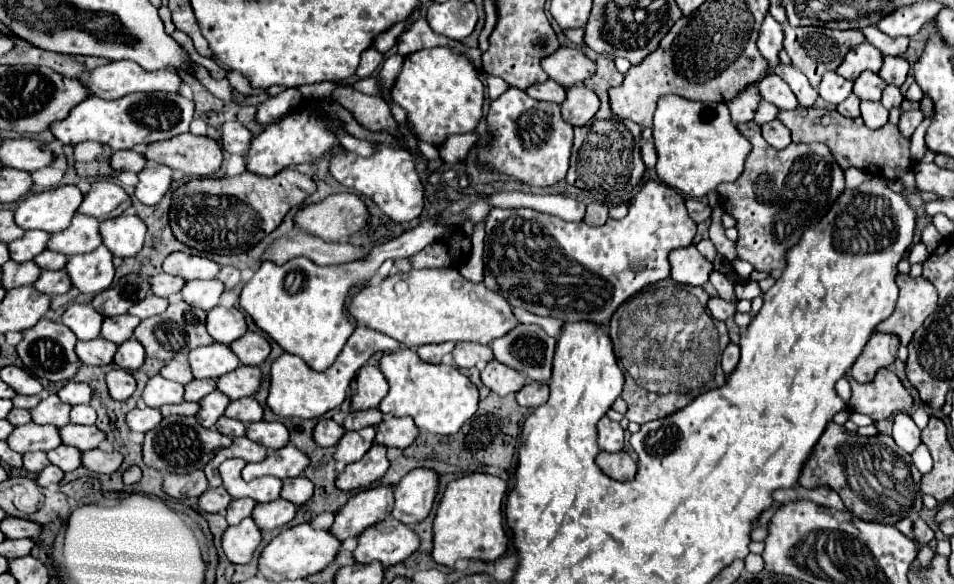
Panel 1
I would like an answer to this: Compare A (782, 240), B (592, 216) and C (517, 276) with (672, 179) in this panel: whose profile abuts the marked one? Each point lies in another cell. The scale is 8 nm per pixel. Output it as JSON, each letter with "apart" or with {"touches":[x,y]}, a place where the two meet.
{"A":{"touches":[746,158]},"B":"apart","C":{"touches":[672,187]}}

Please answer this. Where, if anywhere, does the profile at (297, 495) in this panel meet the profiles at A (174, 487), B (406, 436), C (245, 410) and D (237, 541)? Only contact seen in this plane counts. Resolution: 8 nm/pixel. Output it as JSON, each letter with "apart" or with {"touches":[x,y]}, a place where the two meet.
{"A":"apart","B":"apart","C":"apart","D":"apart"}

